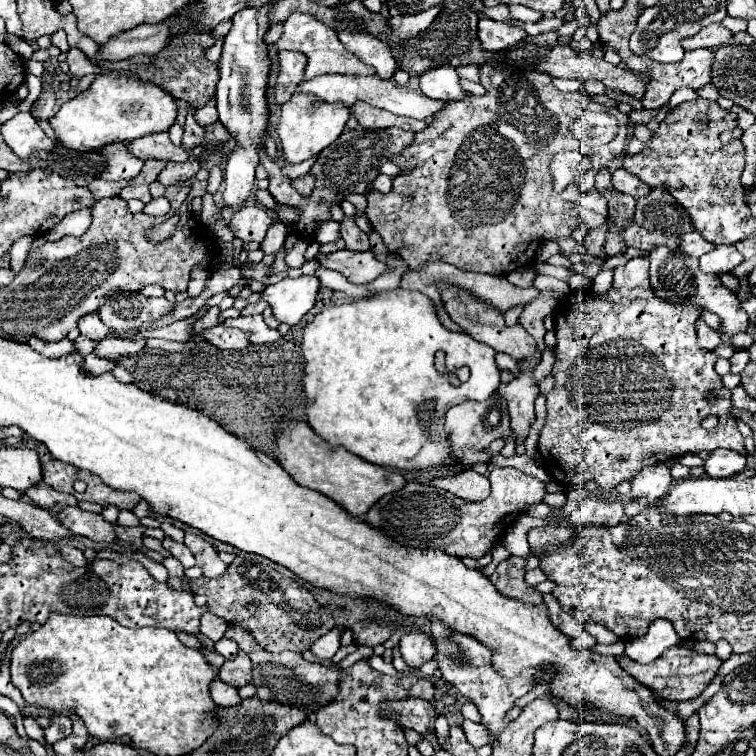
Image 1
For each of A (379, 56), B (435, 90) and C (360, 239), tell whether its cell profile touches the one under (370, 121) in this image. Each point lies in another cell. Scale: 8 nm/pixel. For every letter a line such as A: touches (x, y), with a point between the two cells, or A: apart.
A: apart
B: apart
C: apart

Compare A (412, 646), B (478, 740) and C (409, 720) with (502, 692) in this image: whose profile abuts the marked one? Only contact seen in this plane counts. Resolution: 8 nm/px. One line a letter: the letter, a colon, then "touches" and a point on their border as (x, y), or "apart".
A: touches (432, 641)
B: touches (488, 731)
C: apart

